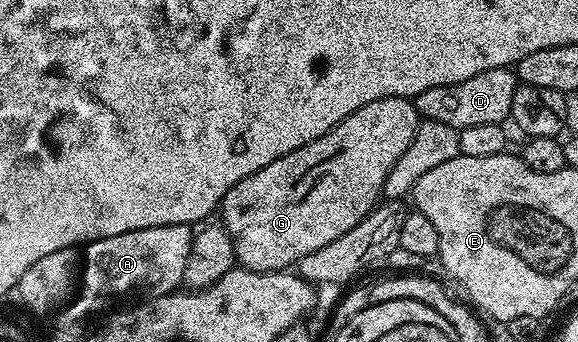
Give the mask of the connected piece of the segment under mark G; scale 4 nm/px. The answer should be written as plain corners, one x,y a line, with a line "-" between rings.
383,97
379,101
371,101
367,105
355,109
355,113
351,113
343,121
339,121
339,125
335,125
335,129
331,129
323,137
311,141
311,145
303,145
299,149
287,153
287,157
279,157
279,161
271,161
271,165
263,165
263,169
259,169
259,173
251,173
251,177
243,177
243,181
239,181
239,185
231,185
231,189
227,189
227,193
221,198
219,216
221,215
220,222
223,224
225,232
229,234
235,245
238,264
247,271
284,271
292,268
297,260
302,259
307,253
315,253
315,249
323,249
323,245
331,245
331,241
335,241
335,237
343,237
343,233
347,233
347,229
354,227
360,219
366,219
369,212
377,206
382,198
387,173
391,173
391,165
395,165
395,161
399,161
403,149
407,149
407,145
411,145
411,137
415,137
418,122
419,116
412,99

